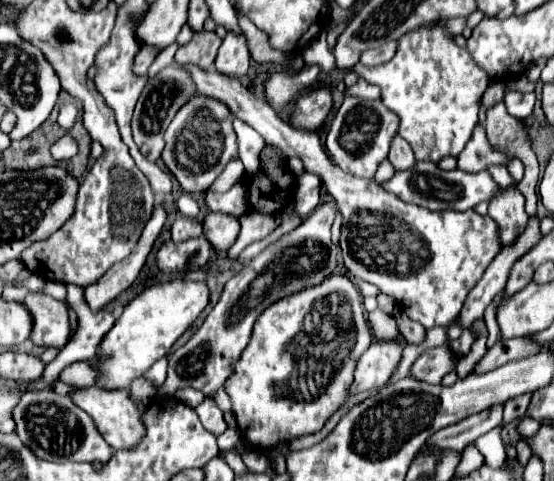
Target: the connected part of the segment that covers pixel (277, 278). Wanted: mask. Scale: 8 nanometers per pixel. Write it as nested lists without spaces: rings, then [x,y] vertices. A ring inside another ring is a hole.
[[[336,202],[320,204],[296,230],[284,234],[278,242],[270,244],[256,258],[252,258],[234,278],[224,286],[224,292],[204,324],[196,334],[170,356],[168,378],[158,390],[162,396],[174,396],[178,388],[196,388],[206,398],[214,398],[216,390],[232,376],[232,366],[240,360],[244,348],[252,338],[256,318],[276,300],[298,294],[306,288],[322,284],[338,268],[338,246],[330,238],[330,226],[336,214]]]

